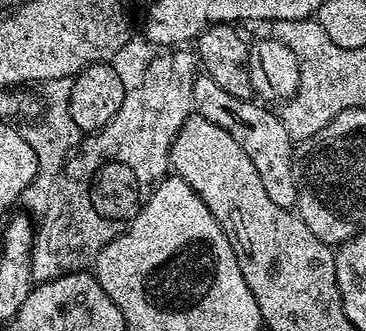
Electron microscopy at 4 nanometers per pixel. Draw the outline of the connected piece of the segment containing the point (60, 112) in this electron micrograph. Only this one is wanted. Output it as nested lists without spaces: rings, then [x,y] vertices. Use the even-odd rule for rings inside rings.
[[[65,78],[45,80],[41,85],[41,91],[43,91],[43,100],[41,96],[43,113],[40,114],[39,121],[36,124],[31,124],[28,128],[25,128],[29,146],[33,146],[33,154],[37,154],[37,174],[25,193],[25,204],[28,204],[32,208],[30,211],[35,214],[41,213],[46,207],[59,173],[68,157],[75,152],[81,143],[81,133],[77,122],[73,122],[73,114],[69,114],[71,80]]]

